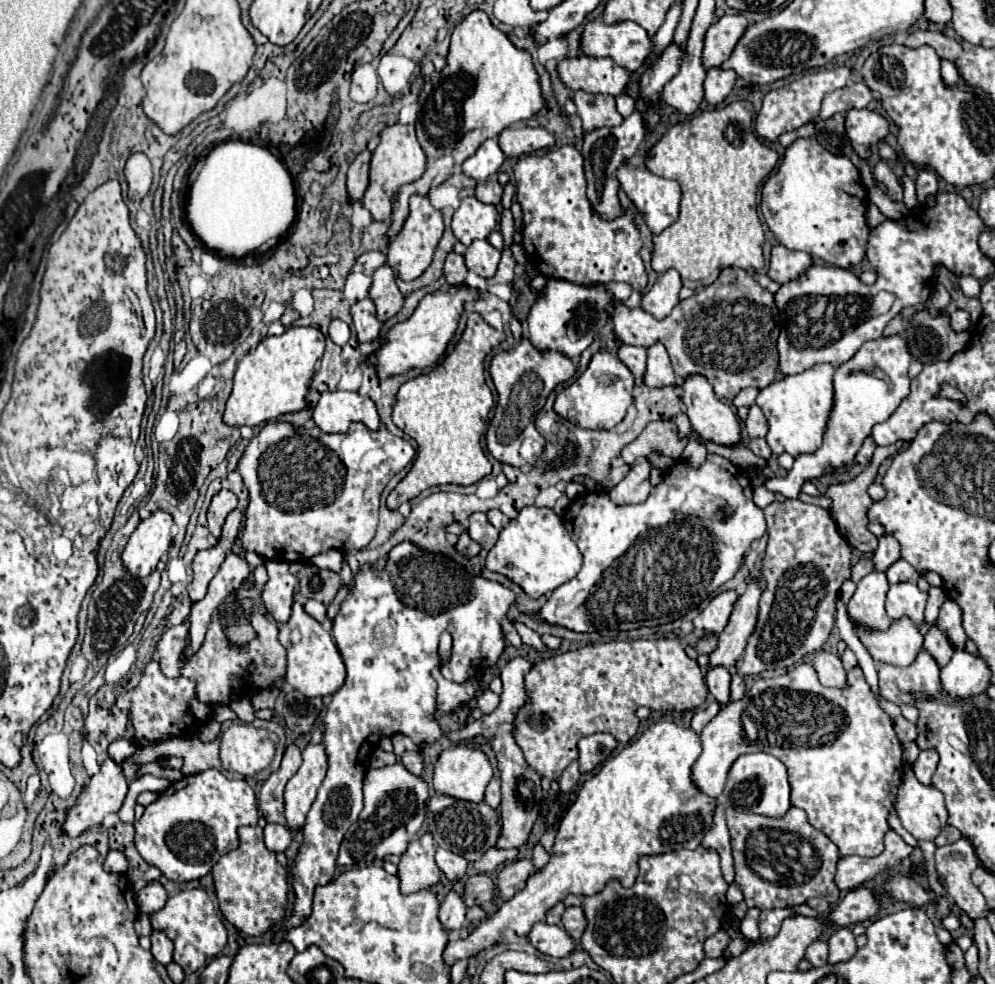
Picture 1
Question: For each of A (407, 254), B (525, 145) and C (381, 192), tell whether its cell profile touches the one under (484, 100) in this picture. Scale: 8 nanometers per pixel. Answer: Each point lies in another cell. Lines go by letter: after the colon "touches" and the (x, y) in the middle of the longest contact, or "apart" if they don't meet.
A: touches (407, 212)
B: touches (501, 130)
C: touches (417, 178)

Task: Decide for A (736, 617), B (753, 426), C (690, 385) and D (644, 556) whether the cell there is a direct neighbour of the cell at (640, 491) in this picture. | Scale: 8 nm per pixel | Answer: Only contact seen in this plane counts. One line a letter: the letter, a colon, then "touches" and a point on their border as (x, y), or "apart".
A: apart
B: apart
C: apart
D: touches (628, 504)

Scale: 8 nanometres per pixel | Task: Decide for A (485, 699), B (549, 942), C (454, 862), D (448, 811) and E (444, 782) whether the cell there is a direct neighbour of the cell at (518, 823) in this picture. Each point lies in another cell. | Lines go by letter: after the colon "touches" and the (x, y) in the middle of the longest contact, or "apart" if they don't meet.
A: touches (495, 708)
B: apart
C: apart
D: touches (501, 826)
E: touches (463, 741)

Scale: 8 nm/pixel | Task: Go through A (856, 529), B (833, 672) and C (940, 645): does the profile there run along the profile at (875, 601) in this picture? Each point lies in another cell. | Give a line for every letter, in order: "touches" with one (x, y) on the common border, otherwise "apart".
A: apart
B: apart
C: apart

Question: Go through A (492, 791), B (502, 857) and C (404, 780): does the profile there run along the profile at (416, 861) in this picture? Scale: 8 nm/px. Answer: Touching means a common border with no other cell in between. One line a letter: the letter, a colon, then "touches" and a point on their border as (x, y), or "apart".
A: apart
B: apart
C: touches (409, 842)

